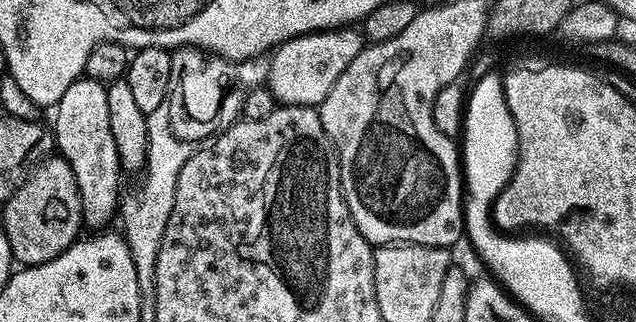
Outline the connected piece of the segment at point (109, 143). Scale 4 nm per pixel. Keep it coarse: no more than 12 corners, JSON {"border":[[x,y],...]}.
{"border":[[107,85],[62,92],[50,122],[78,180],[83,225],[103,231],[122,197]]}

